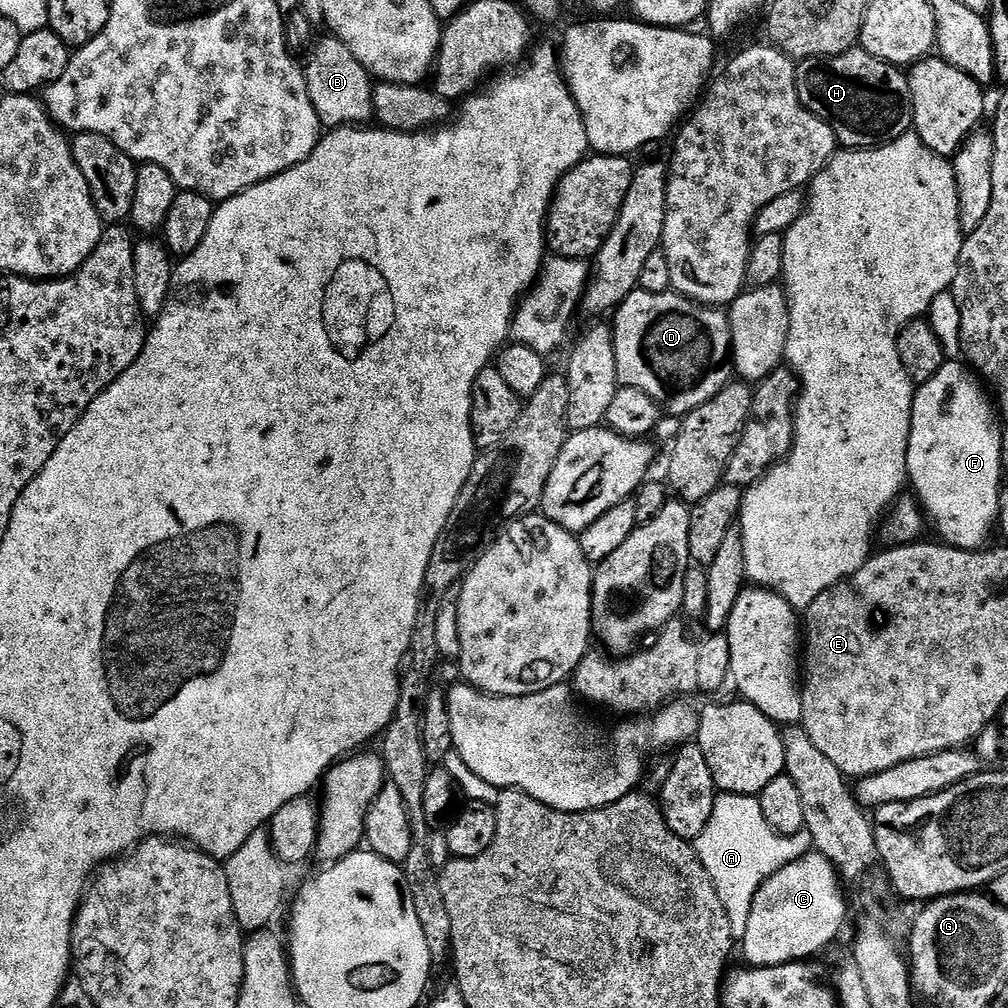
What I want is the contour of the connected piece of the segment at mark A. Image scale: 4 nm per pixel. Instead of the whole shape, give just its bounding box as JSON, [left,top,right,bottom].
[694,794,813,938]

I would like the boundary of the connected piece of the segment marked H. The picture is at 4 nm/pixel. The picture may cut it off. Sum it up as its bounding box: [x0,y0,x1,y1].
[796,46,913,149]

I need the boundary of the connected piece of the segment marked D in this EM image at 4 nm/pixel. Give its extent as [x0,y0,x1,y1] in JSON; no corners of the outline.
[611,290,732,418]

